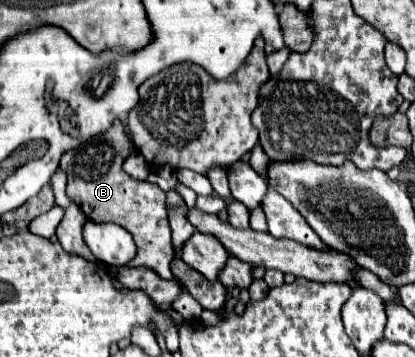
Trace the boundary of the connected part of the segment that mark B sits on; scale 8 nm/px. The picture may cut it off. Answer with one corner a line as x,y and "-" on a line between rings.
119,119
101,133
91,137
81,147
63,153
61,169
69,175
67,179
67,195
75,205
83,209
87,219
97,223
107,223
105,215
109,215
111,223
125,227
137,245
137,257
129,261
127,267
147,267
155,271
161,279
175,279
169,271
169,263
175,257
175,247
171,243
171,229
167,221
165,209
165,193
147,181
137,181
123,171
123,161
133,153
133,143
129,141
125,127

